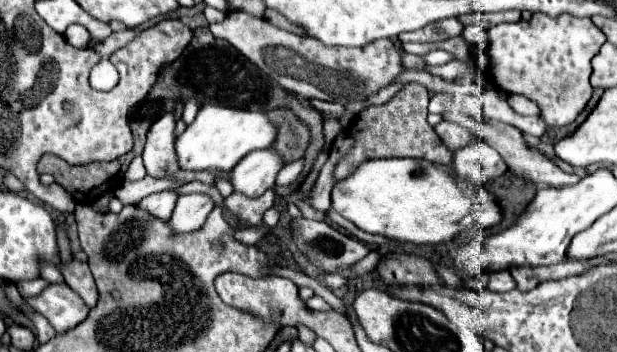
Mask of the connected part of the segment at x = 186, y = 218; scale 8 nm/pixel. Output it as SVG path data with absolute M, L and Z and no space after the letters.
M190 193L190 195L180 195L176 209L170 217L170 227L176 233L188 233L196 231L204 225L206 217L214 209L214 201L206 193Z

